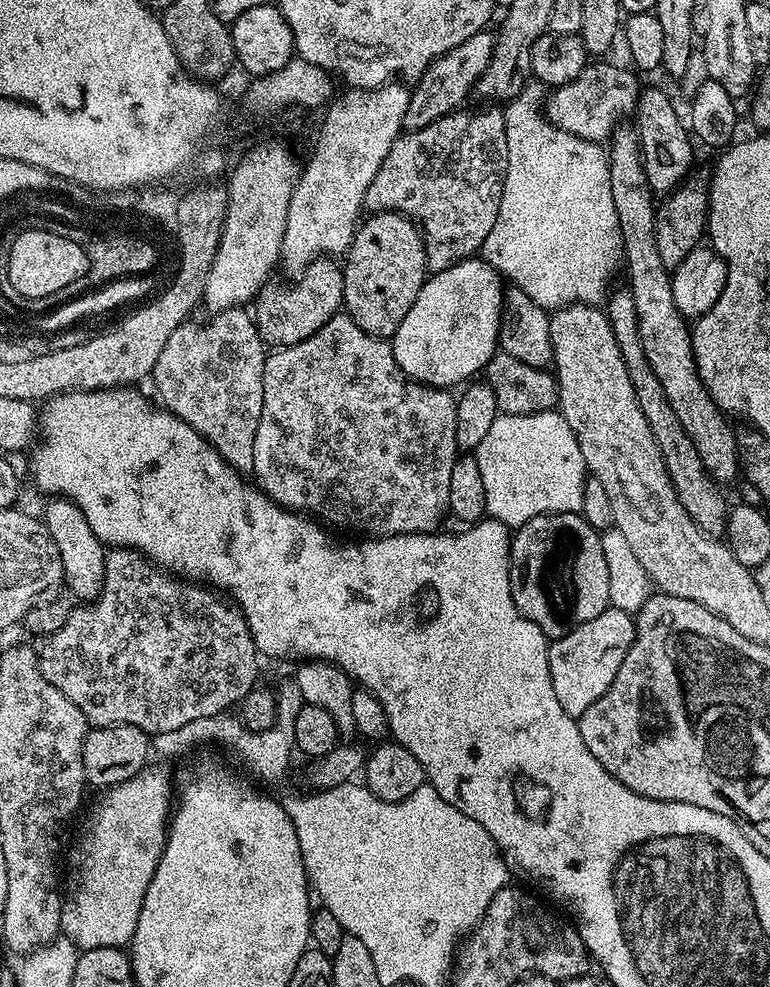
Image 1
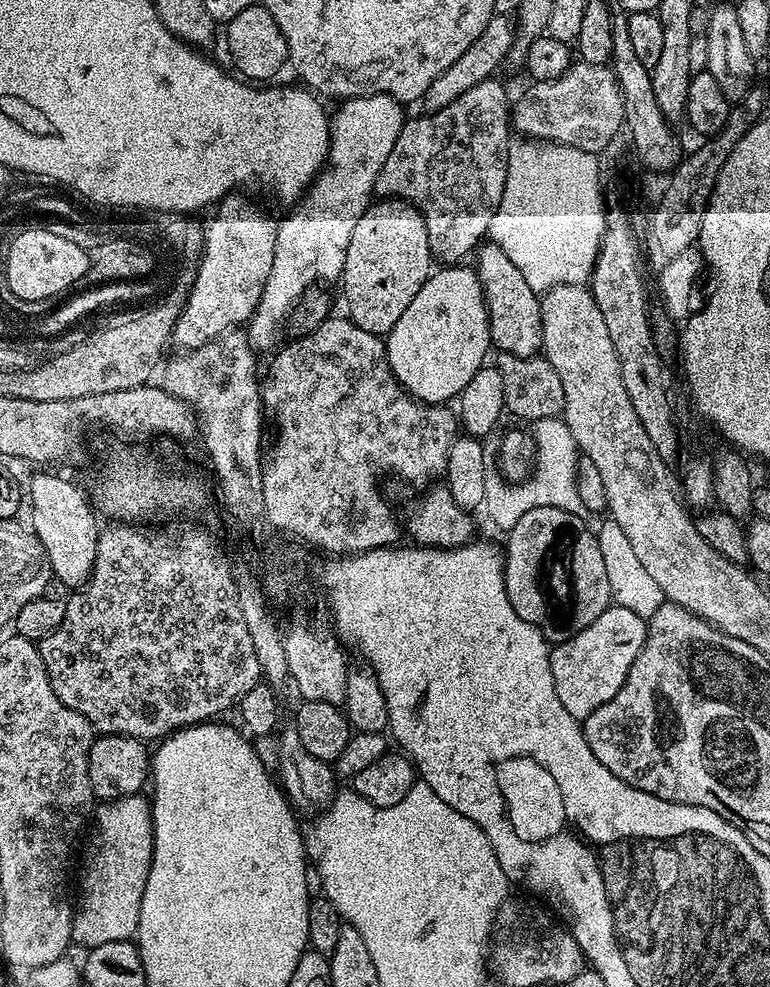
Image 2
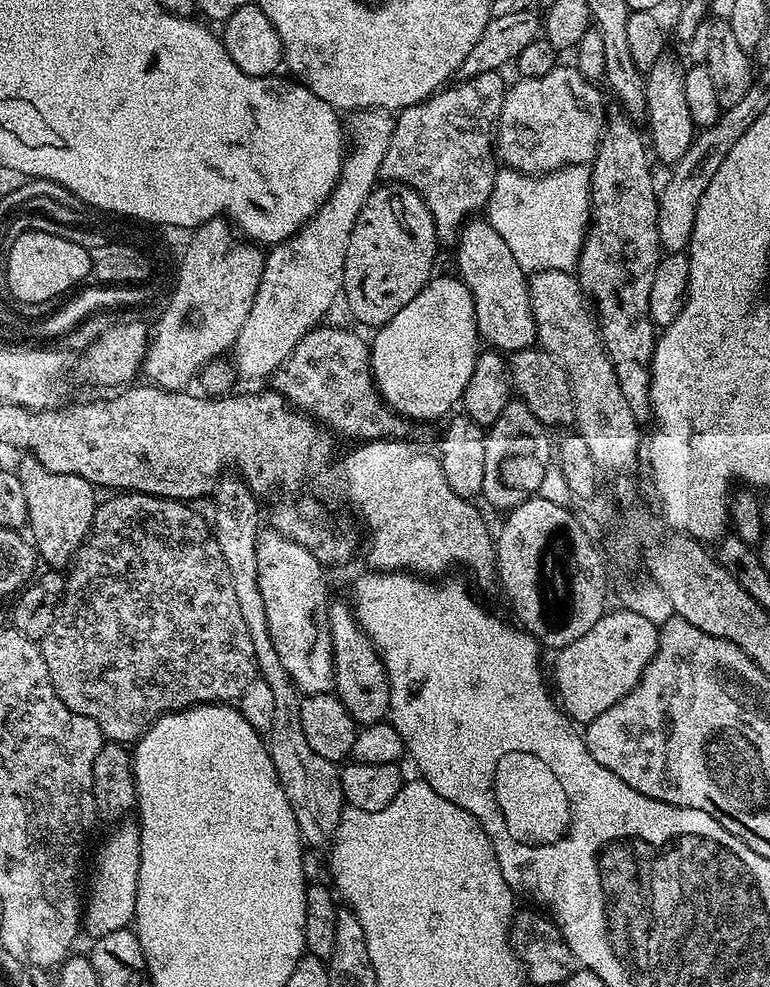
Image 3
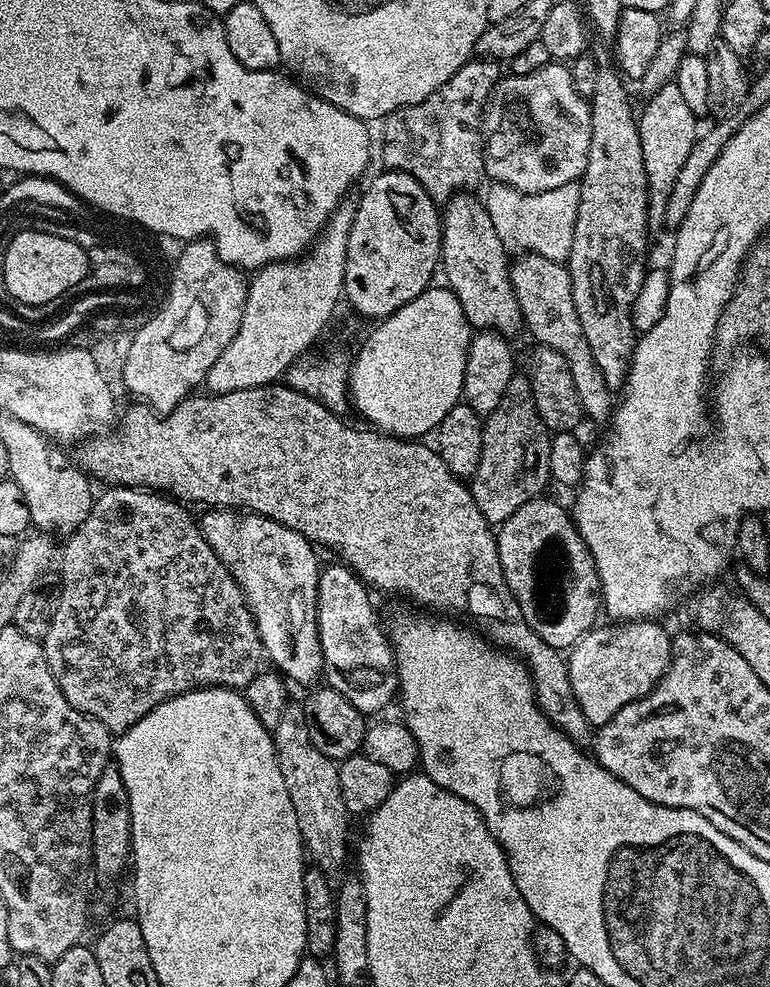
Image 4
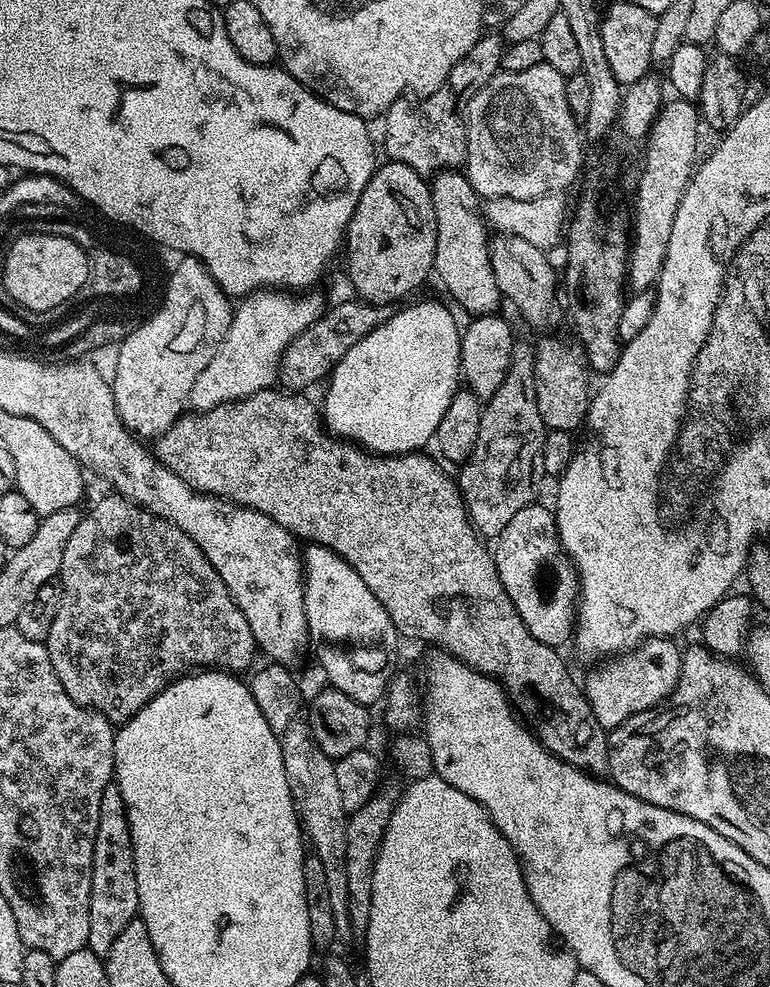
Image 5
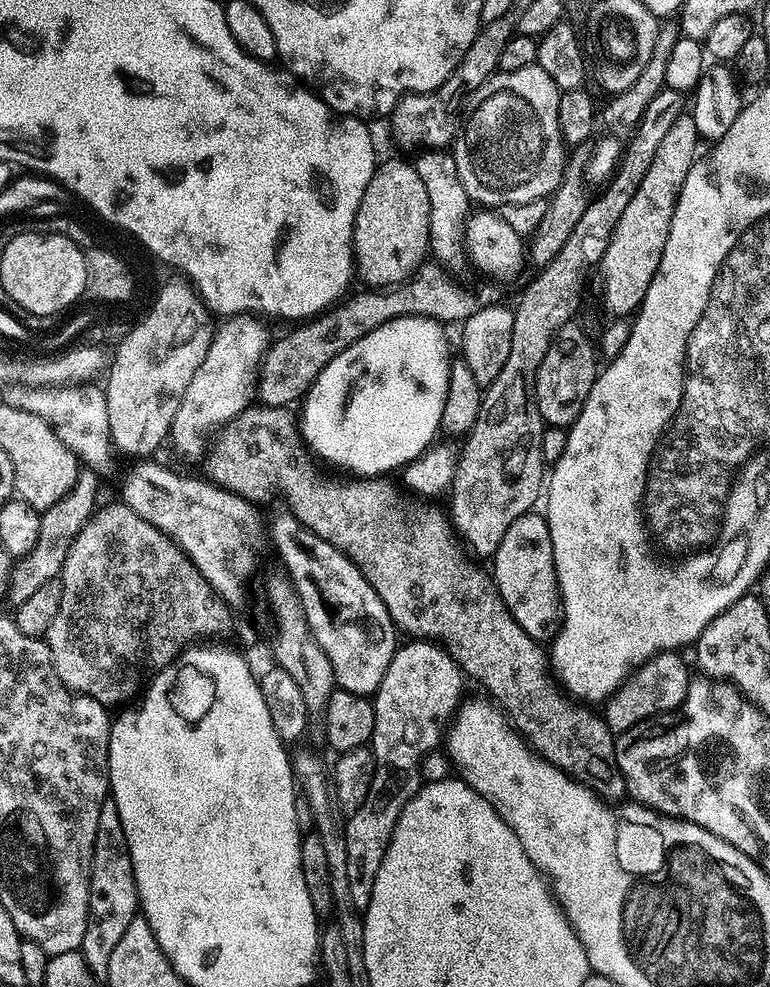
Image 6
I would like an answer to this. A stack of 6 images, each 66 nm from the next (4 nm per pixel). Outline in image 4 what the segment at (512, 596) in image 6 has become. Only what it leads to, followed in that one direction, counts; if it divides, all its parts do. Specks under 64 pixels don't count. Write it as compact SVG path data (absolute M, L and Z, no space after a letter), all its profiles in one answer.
M537 498L526 502L526 506L518 506L510 518L499 525L496 545L498 558L502 562L502 574L506 574L508 589L514 594L518 606L522 606L522 614L526 614L526 622L542 642L561 650L571 649L585 636L597 627L596 615L602 612L602 597L600 595L600 579L594 566L594 558L580 536L573 517L560 504L552 500Z

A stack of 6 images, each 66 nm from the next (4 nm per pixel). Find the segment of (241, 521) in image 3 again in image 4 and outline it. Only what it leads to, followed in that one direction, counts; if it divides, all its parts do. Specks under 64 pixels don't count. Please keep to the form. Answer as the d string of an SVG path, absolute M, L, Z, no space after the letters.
M290 702L286 706L286 710L282 710L282 719L278 722L276 728L271 729L272 741L276 747L276 757L278 758L278 766L282 766L282 779L286 782L286 790L290 790L290 802L294 802L294 814L298 814L298 830L301 838L304 839L304 846L307 855L310 857L311 863L315 867L324 871L324 875L329 878L343 877L344 863L350 860L350 852L348 856L348 820L350 821L350 813L346 810L346 802L342 802L342 786L338 786L338 764L337 761L326 758L326 754L322 754L322 750L318 750L318 746L314 746L314 741L310 739L310 726L306 726L306 714L304 713L304 705L300 702Z

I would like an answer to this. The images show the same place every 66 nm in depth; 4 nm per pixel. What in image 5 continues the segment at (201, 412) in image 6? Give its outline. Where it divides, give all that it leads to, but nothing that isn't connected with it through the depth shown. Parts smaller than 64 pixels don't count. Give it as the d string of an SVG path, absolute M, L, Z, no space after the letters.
M261 290L249 292L235 305L230 330L226 330L226 338L220 343L220 350L210 358L206 370L198 374L194 386L188 395L187 407L196 412L208 412L214 406L229 404L232 400L241 400L250 394L260 392L263 388L271 388L277 383L280 370L280 355L302 334L310 325L317 320L320 313L325 311L326 303L316 290L307 294L293 294L288 290Z

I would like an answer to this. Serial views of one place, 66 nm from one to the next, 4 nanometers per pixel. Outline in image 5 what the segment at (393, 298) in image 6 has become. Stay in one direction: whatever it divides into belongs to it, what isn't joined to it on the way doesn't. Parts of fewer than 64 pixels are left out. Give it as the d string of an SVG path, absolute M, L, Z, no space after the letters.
M351 299L344 300L341 304L334 305L333 308L331 305L327 310L321 312L317 320L306 331L298 334L298 338L294 338L294 342L290 342L290 346L286 346L286 350L280 355L278 373L279 383L285 389L300 394L308 390L304 388L318 383L320 379L321 383L335 368L336 363L344 357L346 350L350 350L350 346L354 346L354 342L362 342L362 338L366 338L366 334L370 334L370 330L386 323L394 311L391 304L370 304L367 300Z

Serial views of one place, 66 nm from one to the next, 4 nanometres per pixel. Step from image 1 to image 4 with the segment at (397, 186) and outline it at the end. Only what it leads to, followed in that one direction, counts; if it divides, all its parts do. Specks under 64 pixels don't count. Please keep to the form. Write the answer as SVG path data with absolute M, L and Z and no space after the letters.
M473 58L468 63L461 66L458 74L454 74L454 78L450 78L450 82L446 82L438 90L434 90L434 94L430 94L430 98L426 98L417 104L407 104L404 108L394 110L389 116L384 117L382 127L384 127L384 165L385 169L393 172L405 172L410 174L421 186L426 190L426 194L430 194L430 198L437 202L447 202L451 196L457 192L475 189L475 184L482 180L484 176L484 141L482 139L482 113L484 105L488 102L488 95L494 90L494 86L502 78L501 65L491 58Z

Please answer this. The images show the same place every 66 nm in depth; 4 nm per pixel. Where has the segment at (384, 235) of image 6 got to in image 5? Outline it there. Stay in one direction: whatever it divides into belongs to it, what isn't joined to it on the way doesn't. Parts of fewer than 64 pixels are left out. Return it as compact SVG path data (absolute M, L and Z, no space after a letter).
M397 160L381 163L373 172L362 198L348 223L346 252L348 248L348 280L357 297L370 304L395 305L396 300L411 294L424 284L424 279L433 275L432 263L436 257L436 211L432 201L429 181Z

